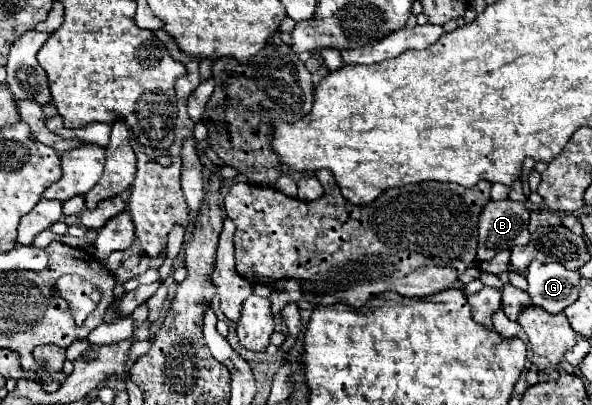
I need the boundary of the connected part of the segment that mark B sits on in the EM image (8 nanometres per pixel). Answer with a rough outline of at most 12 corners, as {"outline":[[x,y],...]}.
{"outline":[[490,200],[478,222],[478,260],[530,242],[522,202]]}

